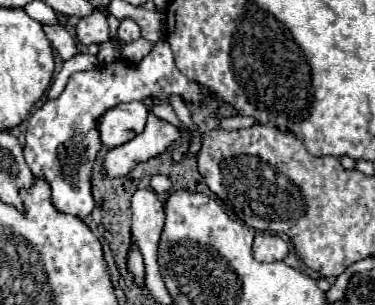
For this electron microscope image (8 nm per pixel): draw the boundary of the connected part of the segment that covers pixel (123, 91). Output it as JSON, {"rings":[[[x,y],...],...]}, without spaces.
{"rings":[[[160,38],[152,52],[140,62],[114,62],[98,66],[88,72],[74,72],[68,78],[64,92],[56,100],[44,102],[28,120],[24,158],[36,178],[42,178],[52,188],[52,204],[56,210],[74,214],[84,220],[92,208],[94,198],[90,192],[90,170],[100,150],[100,136],[96,130],[96,118],[104,110],[132,100],[144,100],[152,96],[162,96],[168,100],[170,94],[180,94],[186,102],[202,100],[208,92],[194,82],[188,82],[174,64],[172,50],[164,38]]]}

